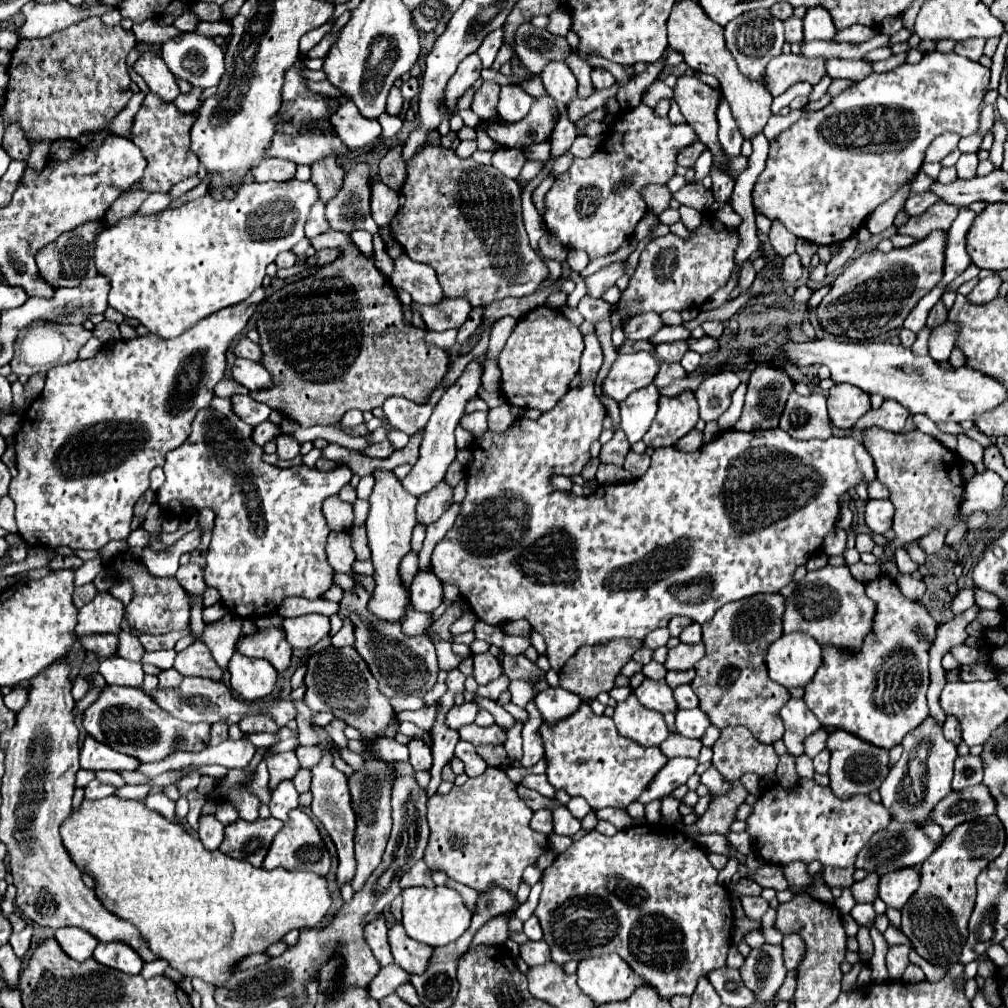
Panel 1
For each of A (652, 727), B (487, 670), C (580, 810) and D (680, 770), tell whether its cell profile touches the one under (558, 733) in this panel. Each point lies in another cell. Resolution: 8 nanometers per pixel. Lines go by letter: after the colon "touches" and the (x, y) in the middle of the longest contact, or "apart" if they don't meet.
A: touches (630, 738)
B: apart
C: touches (584, 800)
D: touches (652, 779)

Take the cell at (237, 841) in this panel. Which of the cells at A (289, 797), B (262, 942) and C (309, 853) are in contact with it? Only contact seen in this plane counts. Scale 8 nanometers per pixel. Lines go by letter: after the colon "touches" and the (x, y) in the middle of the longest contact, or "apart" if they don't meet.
A: touches (278, 819)
B: touches (238, 859)
C: touches (270, 844)

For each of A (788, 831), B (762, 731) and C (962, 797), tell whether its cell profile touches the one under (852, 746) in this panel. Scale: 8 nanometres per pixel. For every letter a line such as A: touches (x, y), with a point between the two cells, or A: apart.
A: touches (850, 797)
B: apart
C: apart

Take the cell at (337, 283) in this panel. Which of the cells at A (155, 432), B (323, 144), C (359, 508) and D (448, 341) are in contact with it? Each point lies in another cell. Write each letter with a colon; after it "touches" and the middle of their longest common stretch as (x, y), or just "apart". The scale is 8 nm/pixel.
A: touches (258, 306)
B: apart
C: apart
D: touches (432, 345)

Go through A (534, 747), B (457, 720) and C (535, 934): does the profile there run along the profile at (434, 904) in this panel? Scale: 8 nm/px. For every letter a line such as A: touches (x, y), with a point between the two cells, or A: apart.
A: apart
B: apart
C: apart

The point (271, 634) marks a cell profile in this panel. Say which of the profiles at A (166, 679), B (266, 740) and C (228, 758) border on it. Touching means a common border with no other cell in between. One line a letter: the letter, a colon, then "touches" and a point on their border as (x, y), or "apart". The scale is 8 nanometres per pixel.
A: apart
B: apart
C: apart

